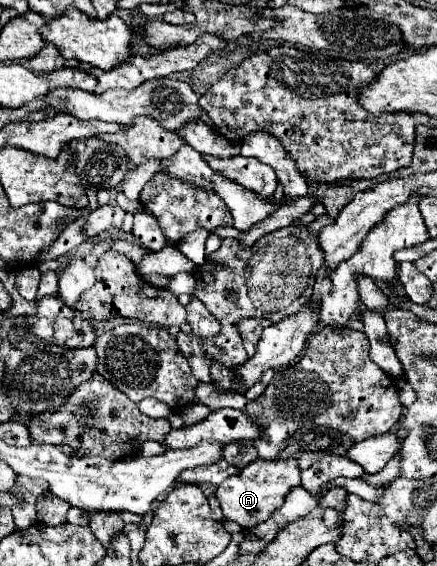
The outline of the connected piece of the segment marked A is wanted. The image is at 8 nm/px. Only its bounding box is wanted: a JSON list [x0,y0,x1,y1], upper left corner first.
[216,460,300,530]

